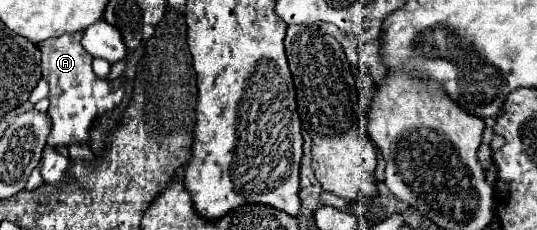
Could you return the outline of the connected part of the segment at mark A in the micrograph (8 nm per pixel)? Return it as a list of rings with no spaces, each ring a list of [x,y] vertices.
[[[82,33],[62,35],[62,37],[46,39],[38,45],[42,53],[42,77],[48,81],[48,87],[50,87],[48,115],[50,115],[52,127],[48,135],[48,145],[52,147],[88,143],[88,129],[96,119],[96,115],[114,109],[116,103],[120,103],[124,97],[122,79],[106,81],[94,75],[92,55],[82,49],[80,37]]]

